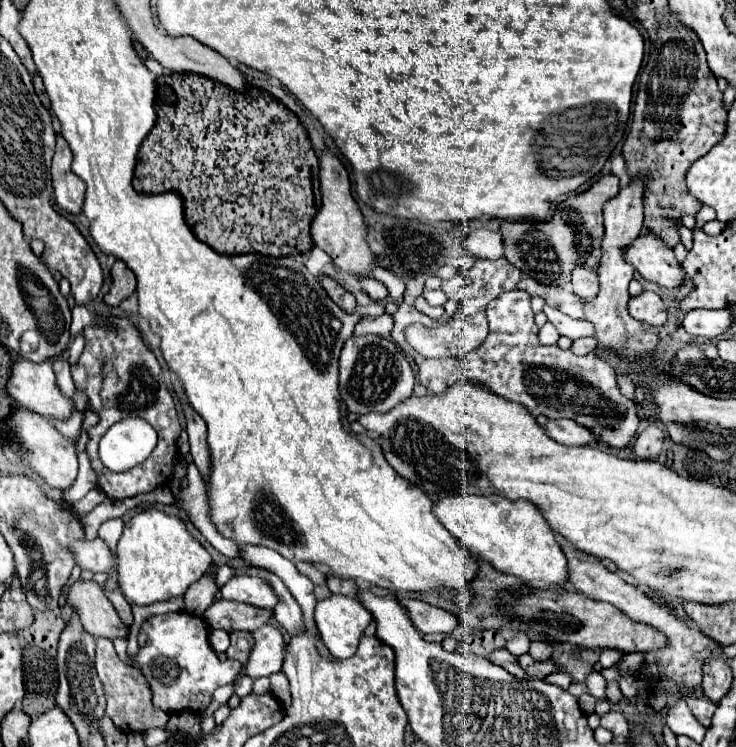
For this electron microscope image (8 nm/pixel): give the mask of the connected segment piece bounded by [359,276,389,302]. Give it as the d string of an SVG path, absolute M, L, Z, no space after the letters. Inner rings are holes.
M361 276L359 280L363 282L363 290L365 290L365 294L367 294L371 300L381 302L381 300L387 298L389 292L387 292L385 284L381 284L379 280L375 280L375 278L371 278L371 276Z

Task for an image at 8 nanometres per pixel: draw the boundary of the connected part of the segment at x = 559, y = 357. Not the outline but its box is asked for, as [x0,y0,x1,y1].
[391,292,639,446]

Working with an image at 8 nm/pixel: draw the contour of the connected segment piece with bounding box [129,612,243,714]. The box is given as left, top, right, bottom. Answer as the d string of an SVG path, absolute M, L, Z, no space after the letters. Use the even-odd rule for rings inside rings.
M187 612L151 616L143 622L141 630L149 644L139 646L137 654L129 656L129 660L147 676L153 692L153 706L163 712L203 712L211 704L213 692L219 686L231 684L243 670L239 662L219 662L207 642L207 626L199 616Z

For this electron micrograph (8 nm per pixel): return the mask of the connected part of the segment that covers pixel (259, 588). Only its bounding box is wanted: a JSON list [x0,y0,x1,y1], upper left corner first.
[221,576,277,610]

